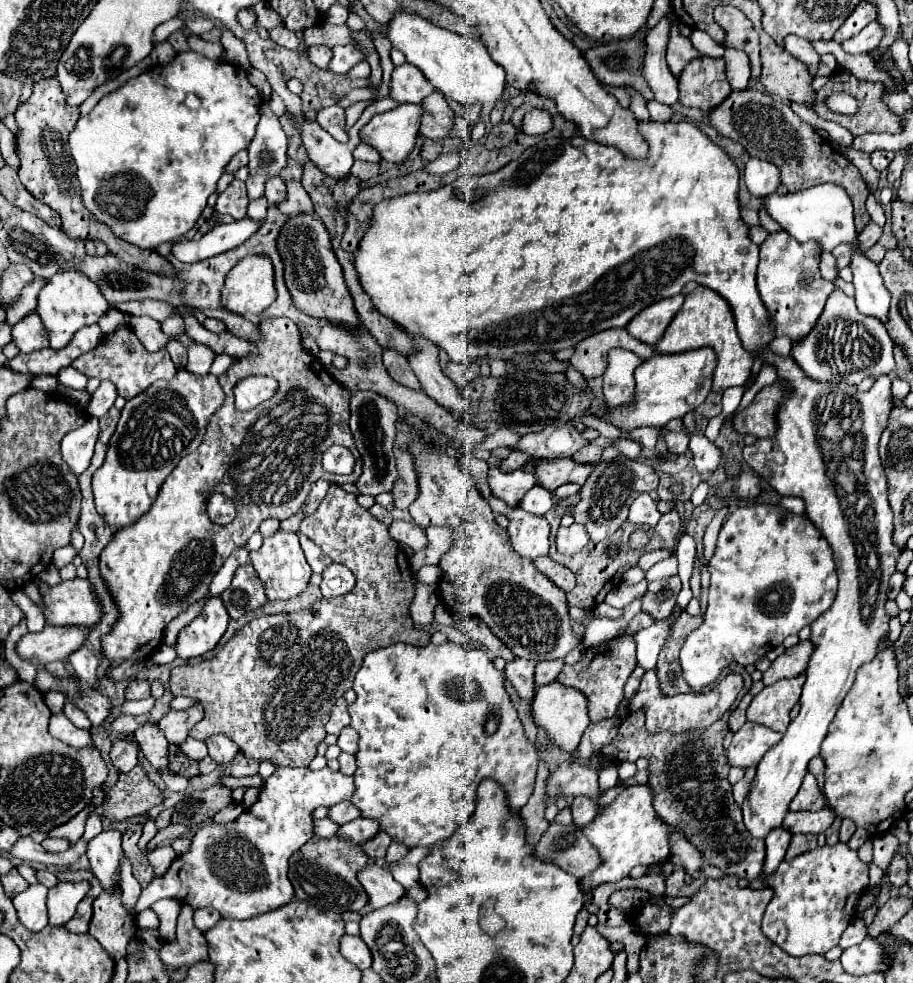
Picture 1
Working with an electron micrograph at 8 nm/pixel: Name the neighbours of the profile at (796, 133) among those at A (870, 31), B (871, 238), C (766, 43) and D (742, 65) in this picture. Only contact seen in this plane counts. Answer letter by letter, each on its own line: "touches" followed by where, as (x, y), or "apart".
A: apart
B: touches (864, 228)
C: touches (778, 95)
D: touches (740, 90)

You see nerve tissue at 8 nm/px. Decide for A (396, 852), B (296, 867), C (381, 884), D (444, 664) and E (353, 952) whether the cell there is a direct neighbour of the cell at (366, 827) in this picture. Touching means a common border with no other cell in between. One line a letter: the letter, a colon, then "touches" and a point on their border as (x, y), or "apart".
A: apart
B: touches (347, 841)
C: apart
D: touches (373, 820)
E: apart

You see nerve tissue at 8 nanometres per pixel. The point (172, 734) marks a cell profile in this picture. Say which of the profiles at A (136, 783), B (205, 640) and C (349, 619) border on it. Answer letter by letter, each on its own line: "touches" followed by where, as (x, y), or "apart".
A: apart
B: apart
C: touches (201, 719)

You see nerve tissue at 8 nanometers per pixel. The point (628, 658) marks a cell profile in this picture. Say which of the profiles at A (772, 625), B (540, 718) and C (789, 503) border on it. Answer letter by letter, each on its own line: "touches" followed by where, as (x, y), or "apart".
A: apart
B: touches (579, 692)
C: apart

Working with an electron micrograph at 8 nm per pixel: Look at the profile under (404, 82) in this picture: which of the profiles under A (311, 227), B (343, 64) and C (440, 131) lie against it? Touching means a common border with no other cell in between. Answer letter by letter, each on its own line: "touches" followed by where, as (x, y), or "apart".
A: apart
B: apart
C: touches (427, 96)

